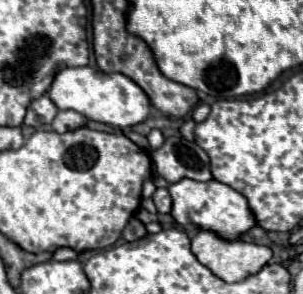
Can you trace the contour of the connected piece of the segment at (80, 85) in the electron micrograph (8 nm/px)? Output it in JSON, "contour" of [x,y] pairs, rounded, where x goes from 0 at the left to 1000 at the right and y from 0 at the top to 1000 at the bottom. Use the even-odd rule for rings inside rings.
{"contour":[[[228,228],[195,241],[162,303],[162,330],[195,371],[241,371],[287,405],[399,439],[472,418],[498,384],[492,330],[432,262],[406,248],[340,248],[300,228]]]}

